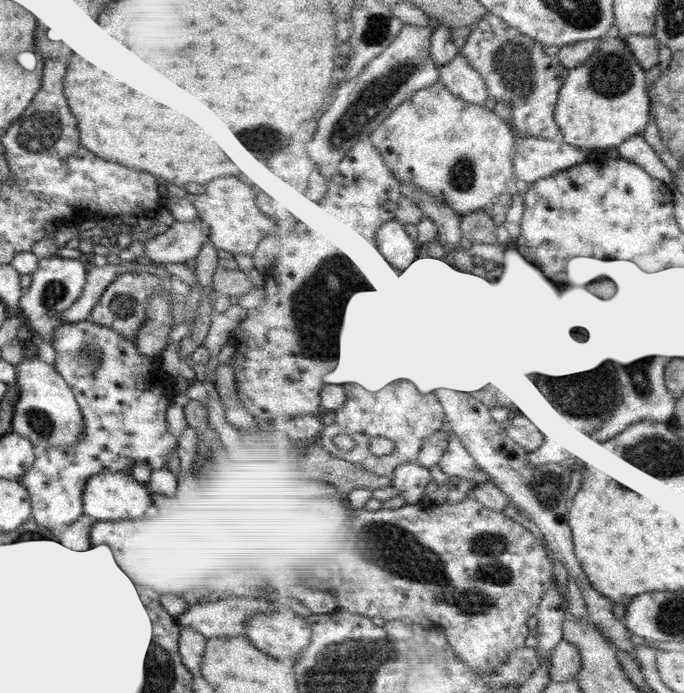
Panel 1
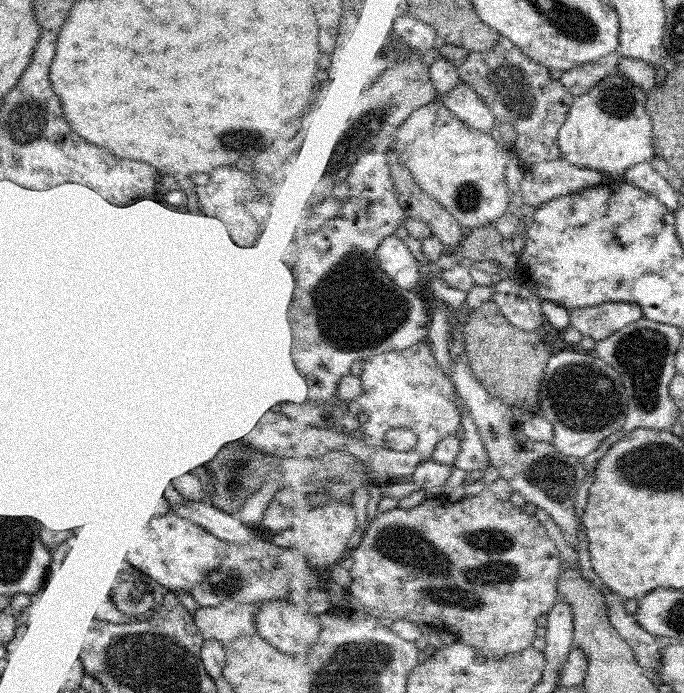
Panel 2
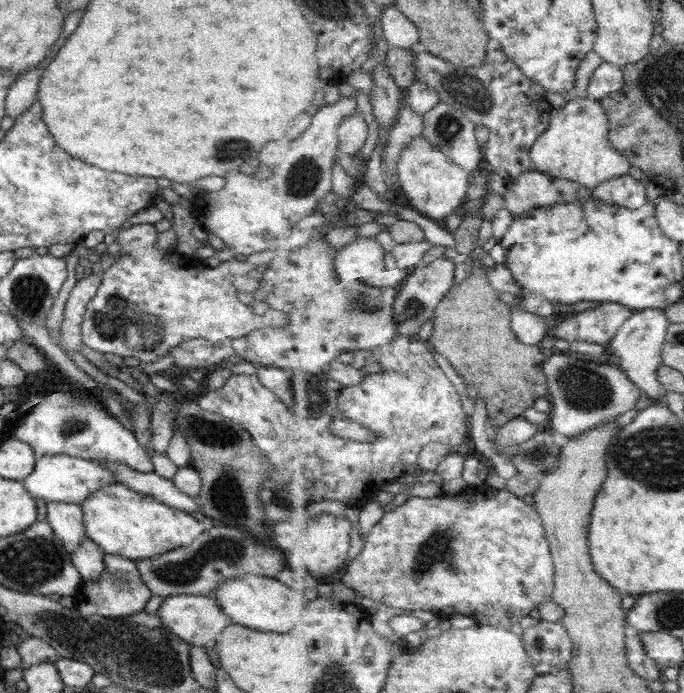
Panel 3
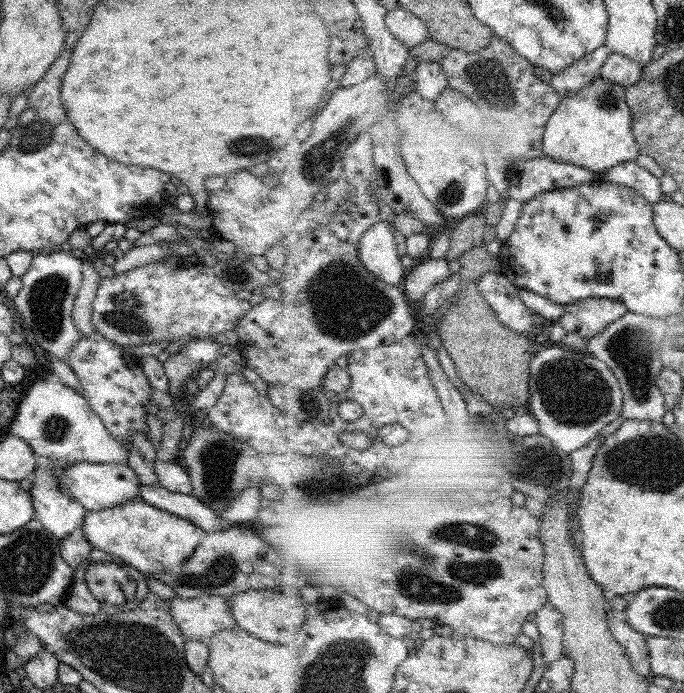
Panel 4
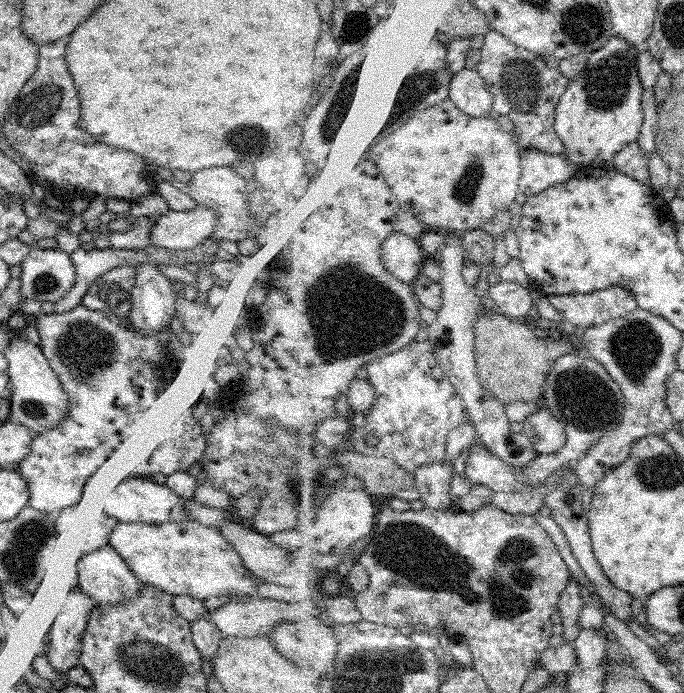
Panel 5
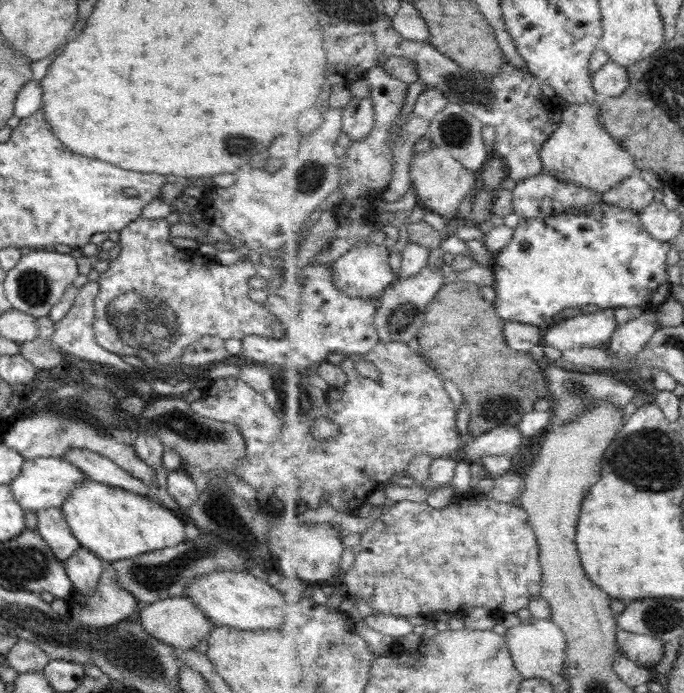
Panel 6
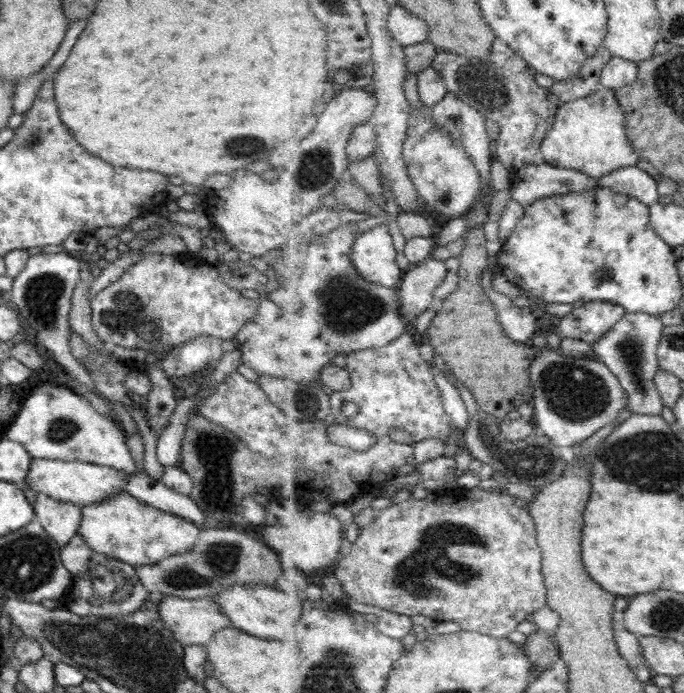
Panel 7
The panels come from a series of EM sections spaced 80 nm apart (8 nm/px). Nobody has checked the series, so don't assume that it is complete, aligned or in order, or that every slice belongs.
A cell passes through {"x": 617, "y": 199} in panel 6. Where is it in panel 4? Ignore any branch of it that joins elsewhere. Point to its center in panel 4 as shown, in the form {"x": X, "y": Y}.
{"x": 629, "y": 173}

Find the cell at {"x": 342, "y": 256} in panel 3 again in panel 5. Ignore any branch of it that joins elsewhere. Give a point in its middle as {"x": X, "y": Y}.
{"x": 403, "y": 254}

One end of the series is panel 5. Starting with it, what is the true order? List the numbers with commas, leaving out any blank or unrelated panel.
5, 1, 2, 4, 7, 3, 6

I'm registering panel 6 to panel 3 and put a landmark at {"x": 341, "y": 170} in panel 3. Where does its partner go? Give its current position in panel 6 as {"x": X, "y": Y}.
{"x": 350, "y": 167}

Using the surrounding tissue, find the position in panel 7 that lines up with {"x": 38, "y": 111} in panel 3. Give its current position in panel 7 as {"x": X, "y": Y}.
{"x": 47, "y": 108}

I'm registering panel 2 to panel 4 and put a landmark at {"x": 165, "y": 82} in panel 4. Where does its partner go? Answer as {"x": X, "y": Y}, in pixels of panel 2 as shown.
{"x": 149, "y": 74}

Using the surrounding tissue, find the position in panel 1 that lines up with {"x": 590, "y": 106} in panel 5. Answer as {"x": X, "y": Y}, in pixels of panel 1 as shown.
{"x": 591, "y": 89}

